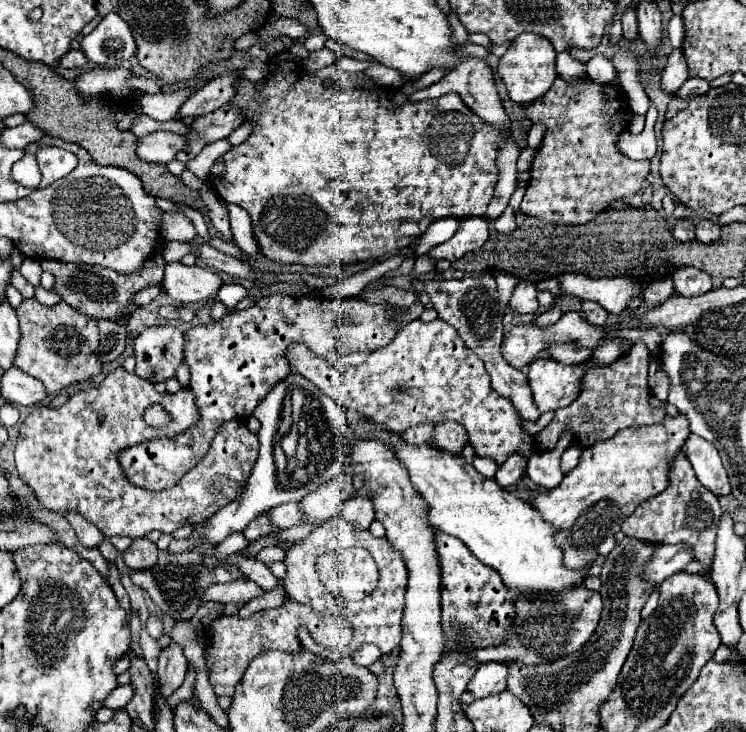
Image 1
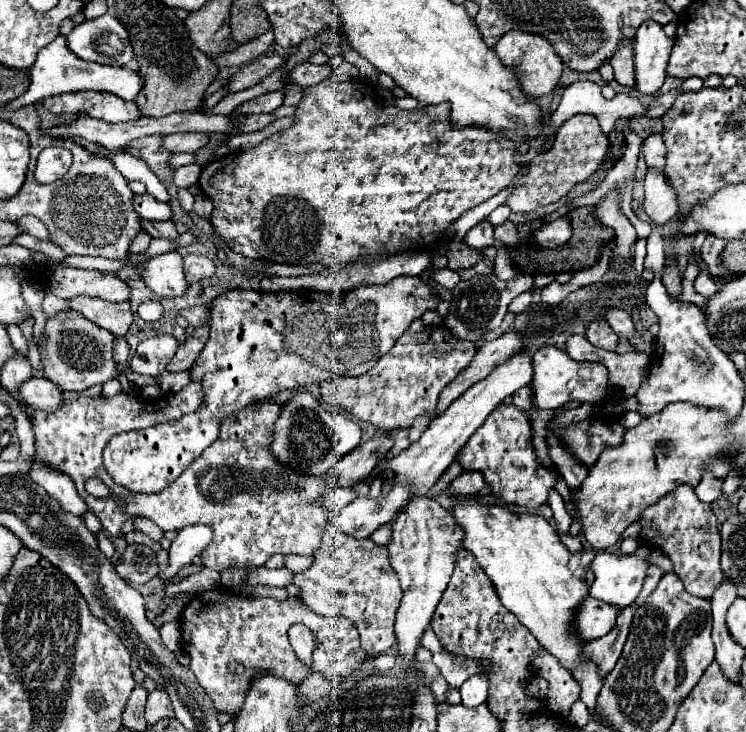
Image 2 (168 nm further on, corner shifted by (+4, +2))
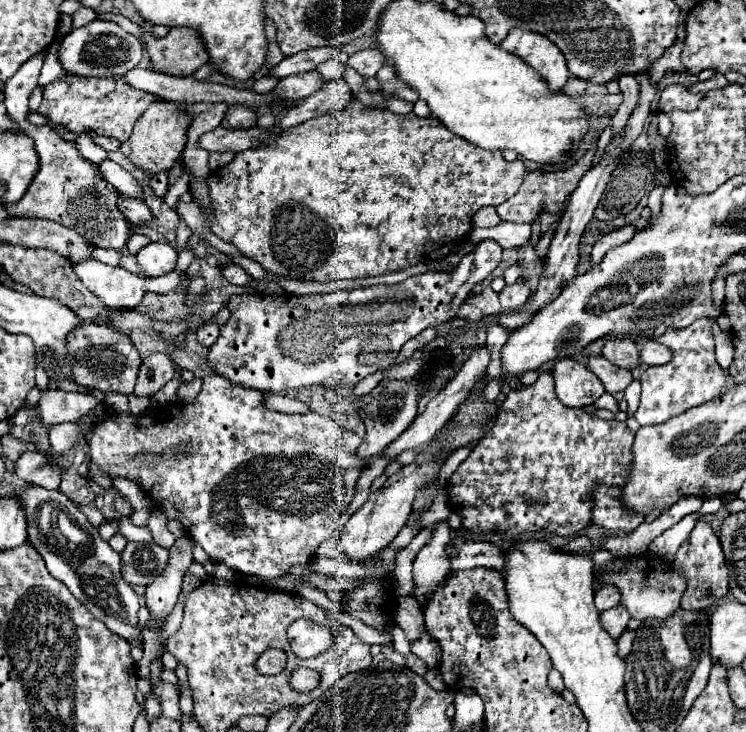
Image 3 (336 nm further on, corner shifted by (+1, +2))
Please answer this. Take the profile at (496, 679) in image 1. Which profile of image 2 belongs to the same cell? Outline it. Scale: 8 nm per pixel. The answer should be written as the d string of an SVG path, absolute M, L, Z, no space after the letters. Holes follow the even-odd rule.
M478 673L472 675L470 679L466 679L460 687L460 695L462 695L462 703L466 707L476 707L480 703L484 703L488 699L488 689L490 689L490 681L488 675Z

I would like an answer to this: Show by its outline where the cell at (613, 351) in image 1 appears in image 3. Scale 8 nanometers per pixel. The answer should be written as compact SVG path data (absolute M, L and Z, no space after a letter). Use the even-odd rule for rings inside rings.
M559 359L555 363L553 375L557 397L567 407L593 405L605 393L599 377L575 359Z

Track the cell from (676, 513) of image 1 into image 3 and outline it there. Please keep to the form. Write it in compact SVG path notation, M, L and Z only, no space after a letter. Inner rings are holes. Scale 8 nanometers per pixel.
M697 521L695 529L689 533L689 537L681 543L673 565L677 567L675 571L687 577L687 591L681 599L681 607L689 609L689 611L703 611L715 605L715 601L719 601L721 597L725 597L729 593L729 571L727 571L727 563L725 563L725 555L719 543L719 537L715 535L715 531L711 529L711 525L707 521Z

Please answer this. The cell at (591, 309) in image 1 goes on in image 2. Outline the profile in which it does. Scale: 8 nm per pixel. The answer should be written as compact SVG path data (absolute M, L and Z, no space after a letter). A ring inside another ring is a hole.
M594 319L588 327L586 327L586 339L596 345L596 347L604 347L614 351L616 347L616 339L618 335L610 329L610 325L604 319Z

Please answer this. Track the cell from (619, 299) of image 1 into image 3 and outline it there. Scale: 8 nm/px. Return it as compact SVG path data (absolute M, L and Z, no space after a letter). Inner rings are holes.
M637 339L637 349L641 353L641 361L647 365L665 365L671 359L669 347L657 341L643 341Z

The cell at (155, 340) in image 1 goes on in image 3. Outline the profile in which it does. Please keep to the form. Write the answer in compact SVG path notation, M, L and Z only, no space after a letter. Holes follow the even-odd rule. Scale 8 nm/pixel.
M153 353L151 357L143 359L137 385L135 385L135 395L139 397L151 397L157 391L165 387L167 381L171 381L175 375L175 363L167 353Z

